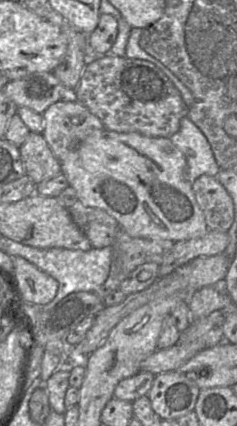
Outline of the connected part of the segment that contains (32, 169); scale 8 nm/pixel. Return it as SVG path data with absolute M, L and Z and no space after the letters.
M30 132L19 149L25 174L36 185L61 172L61 162L51 151L42 133Z

